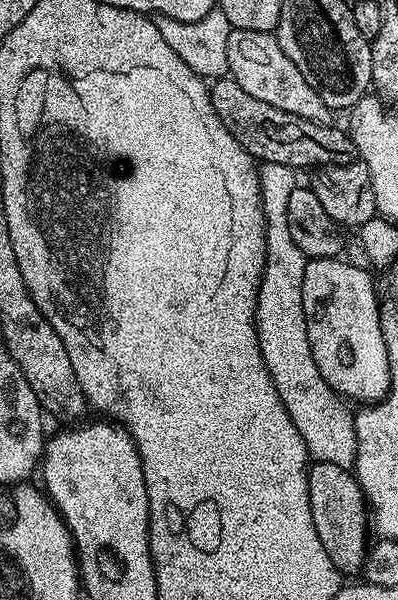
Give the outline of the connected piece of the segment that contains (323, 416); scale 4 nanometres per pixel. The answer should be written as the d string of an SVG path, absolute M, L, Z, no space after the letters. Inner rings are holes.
M265 163L259 168L259 173L266 221L266 265L256 298L256 332L262 361L266 361L266 369L274 381L274 389L278 389L278 397L282 397L286 413L290 413L290 421L294 421L294 429L298 429L298 433L302 433L302 441L306 441L309 456L318 463L351 468L356 462L356 421L353 412L348 412L343 407L345 404L342 396L332 391L330 385L326 385L326 377L318 373L318 365L314 365L314 357L310 353L306 313L302 309L302 273L306 273L309 258L302 253L302 249L298 249L298 244L290 234L290 221L286 221L286 204L290 202L290 193L294 193L298 185L297 172L286 165Z

